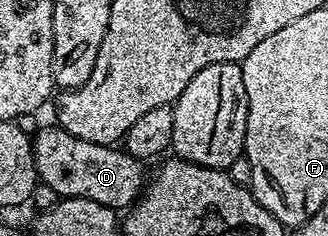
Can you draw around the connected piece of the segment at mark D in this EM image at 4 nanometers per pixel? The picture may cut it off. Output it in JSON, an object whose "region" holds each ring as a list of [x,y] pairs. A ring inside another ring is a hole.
{"region":[[[58,126],[34,133],[33,143],[39,180],[45,186],[53,186],[61,198],[89,198],[93,202],[101,202],[101,206],[106,208],[127,210],[140,199],[144,191],[144,165],[125,150],[116,150],[109,144],[85,142]]]}

